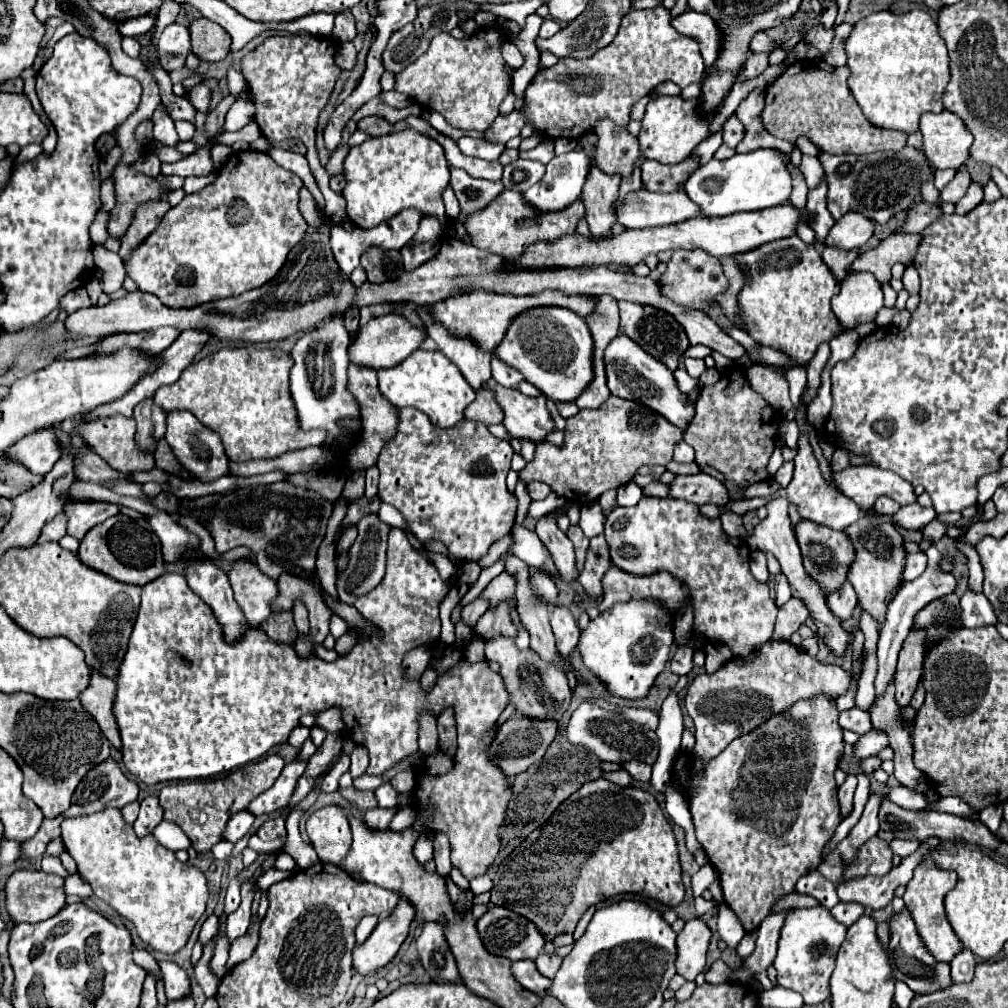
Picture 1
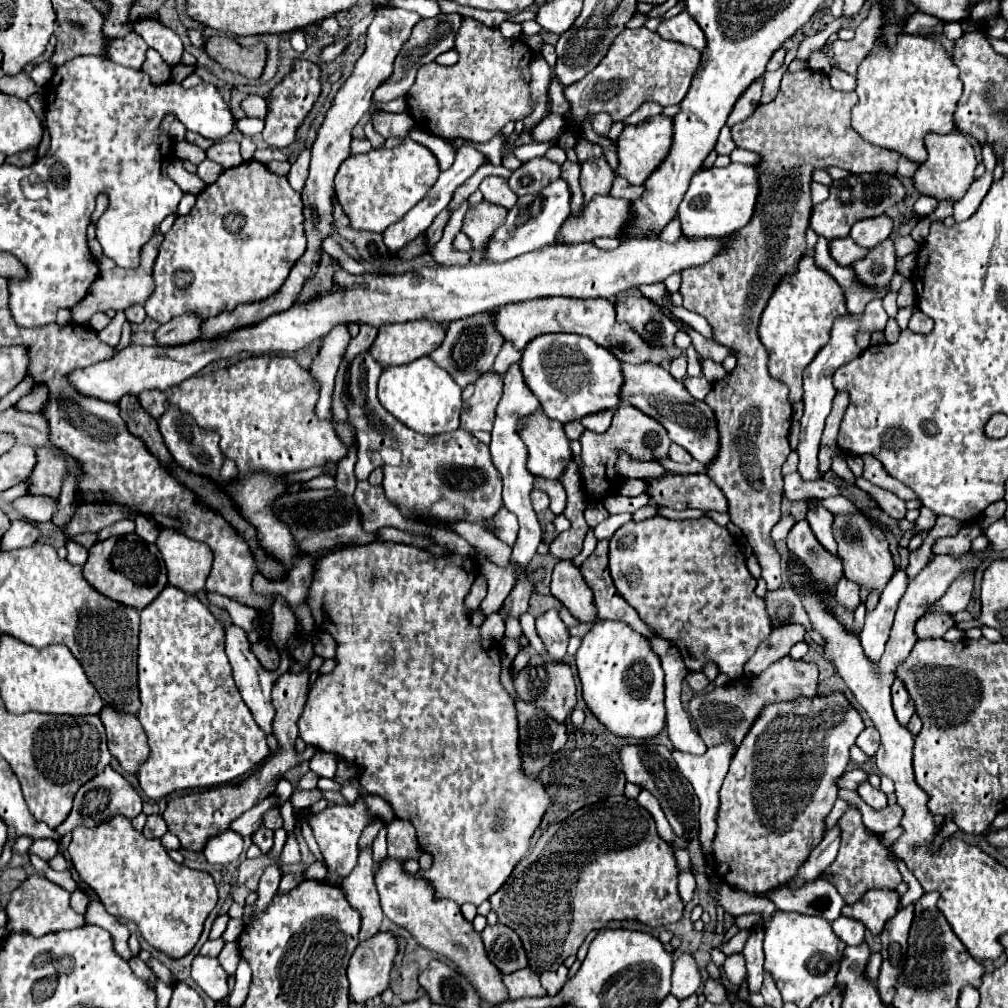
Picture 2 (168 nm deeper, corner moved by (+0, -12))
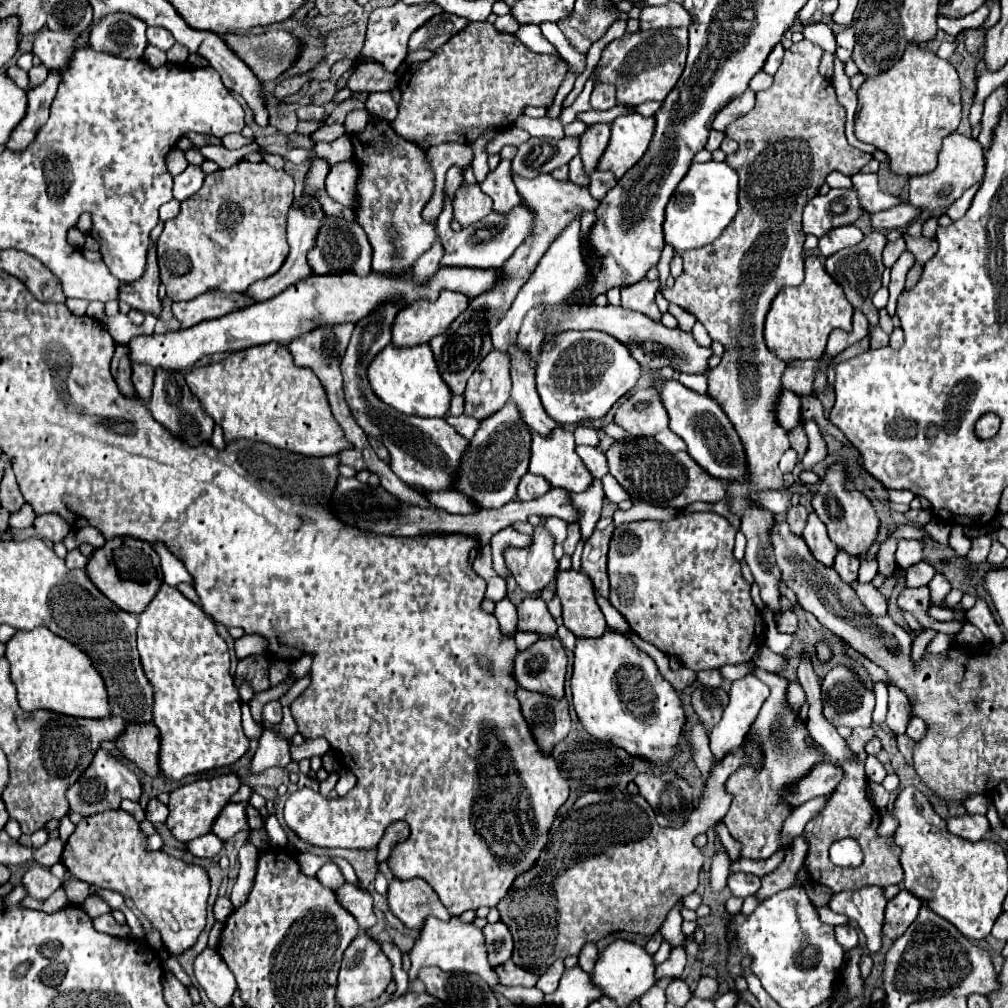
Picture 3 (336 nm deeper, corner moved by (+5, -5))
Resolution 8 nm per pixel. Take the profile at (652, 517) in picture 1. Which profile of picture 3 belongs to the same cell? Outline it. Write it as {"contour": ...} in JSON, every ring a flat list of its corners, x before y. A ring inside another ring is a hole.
{"contour":[[688,513,670,521,624,523,616,527,610,541,610,603,622,613,640,639,656,645,666,655,678,657,682,665,692,671,720,669,722,665,748,661,756,623,758,633,762,633,762,617,752,603,750,585,744,581,740,563,732,555,736,531,738,529,718,513]]}

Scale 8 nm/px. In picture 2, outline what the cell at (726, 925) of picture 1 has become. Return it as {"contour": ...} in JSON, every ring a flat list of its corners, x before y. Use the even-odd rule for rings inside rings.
{"contour":[[731,954,725,960,725,964,723,964,723,972,725,972,725,976,729,978,731,984,739,986,743,982,745,974,747,974,747,970,745,970,745,956,743,954]]}

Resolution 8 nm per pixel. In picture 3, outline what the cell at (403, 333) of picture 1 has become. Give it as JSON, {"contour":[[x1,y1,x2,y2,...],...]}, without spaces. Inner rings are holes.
{"contour":[[444,289,444,293,440,293,436,301,414,301,396,315,396,321,392,325,392,343,398,347,414,347,420,343,428,343,432,337,444,333,448,325,468,307,468,303,470,303,468,295,448,289]]}

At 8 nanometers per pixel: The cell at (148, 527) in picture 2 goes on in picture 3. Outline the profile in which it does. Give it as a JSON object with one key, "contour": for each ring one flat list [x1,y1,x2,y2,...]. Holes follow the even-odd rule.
{"contour":[[158,543,154,546,154,549,162,559,163,582,166,585,176,587,178,583,192,583,186,567,180,561,176,561,176,557,172,553,168,553,164,545]]}

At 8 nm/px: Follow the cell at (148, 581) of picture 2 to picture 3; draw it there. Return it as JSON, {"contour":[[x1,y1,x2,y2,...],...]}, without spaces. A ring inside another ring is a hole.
{"contour":[[114,537,106,541,104,547,96,549,86,565,86,573,90,581,120,609,140,615,148,603,154,599,162,585,162,569,160,557,152,549,152,545,138,541,134,537]]}

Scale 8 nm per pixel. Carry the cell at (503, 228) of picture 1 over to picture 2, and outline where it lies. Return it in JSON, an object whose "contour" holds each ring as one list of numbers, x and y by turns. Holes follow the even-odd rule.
{"contour":[[485,200,481,204,469,206,461,232,467,234,467,238,473,244,473,250,471,250,473,264,485,262,481,260,481,248,485,248,485,240,489,240,489,234,493,234,499,228,499,224,505,222,505,216,507,216,505,208]]}

